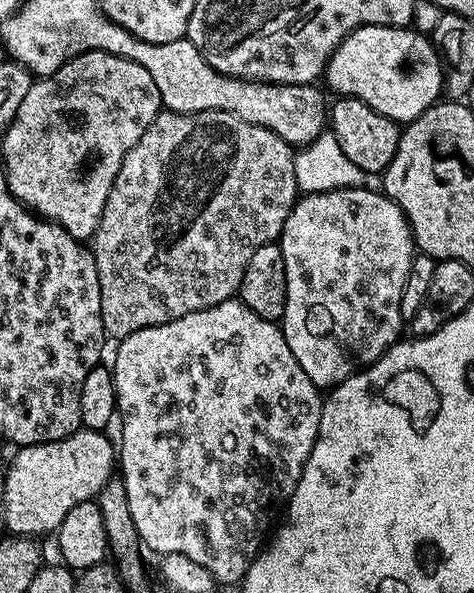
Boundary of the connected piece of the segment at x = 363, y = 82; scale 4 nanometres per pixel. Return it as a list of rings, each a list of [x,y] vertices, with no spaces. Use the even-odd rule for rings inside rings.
[[[363,25],[346,35],[333,51],[326,66],[327,81],[333,94],[357,97],[390,120],[407,123],[441,100],[446,70],[435,45],[415,28]]]

